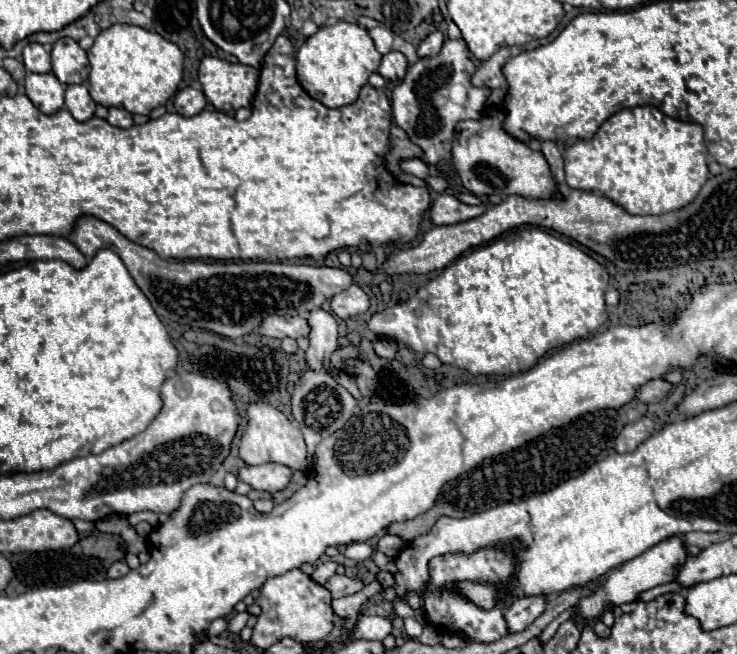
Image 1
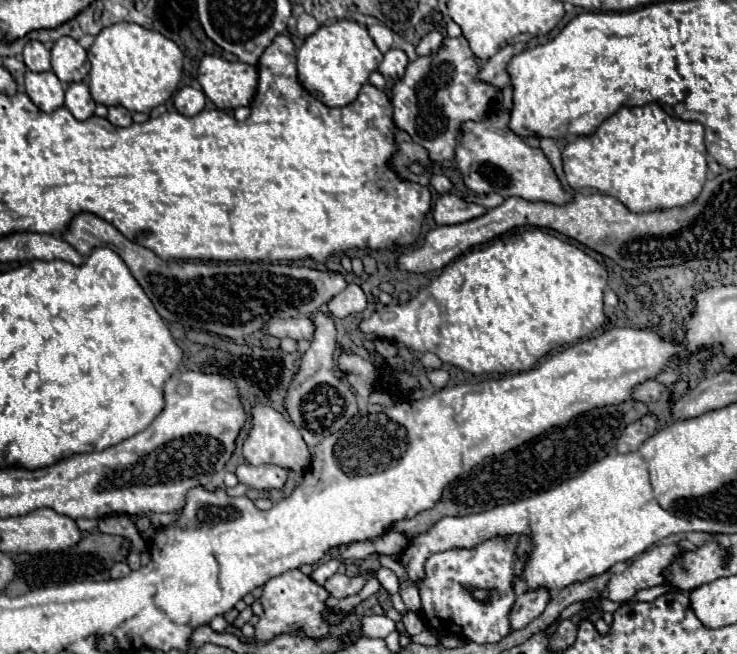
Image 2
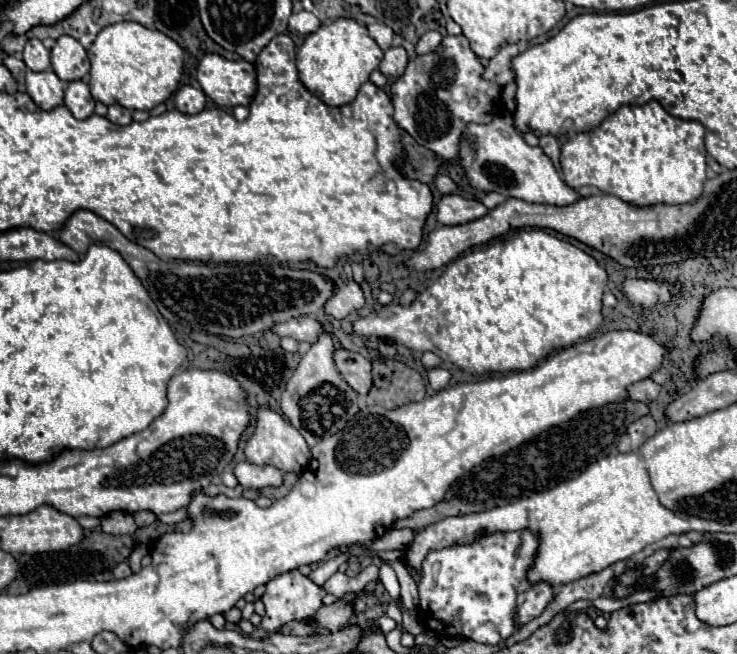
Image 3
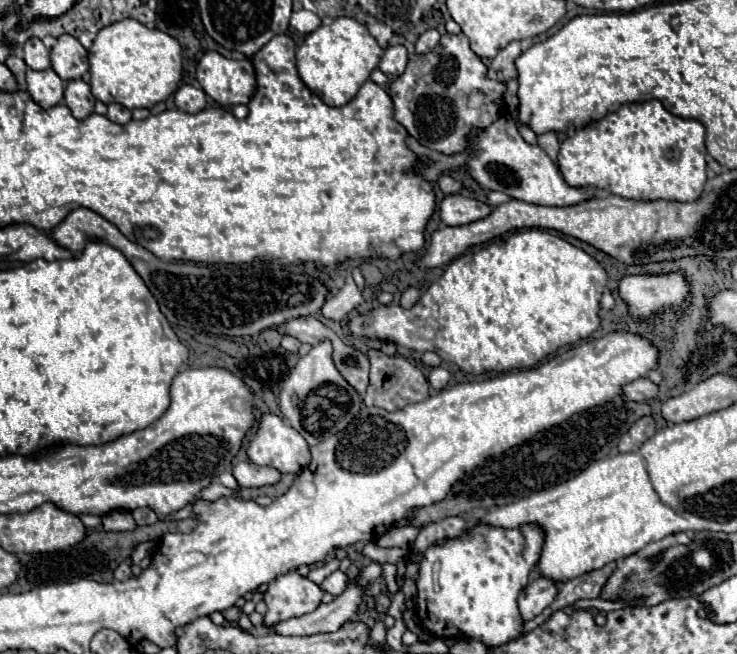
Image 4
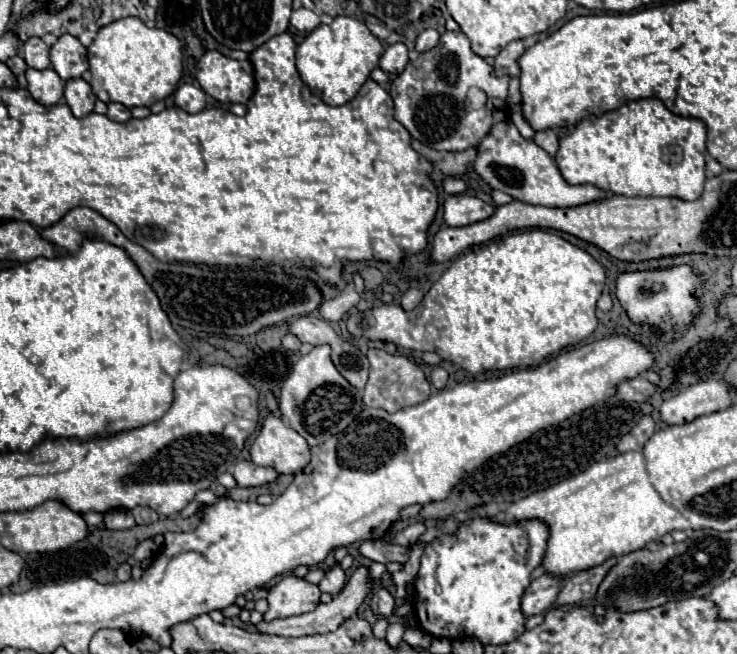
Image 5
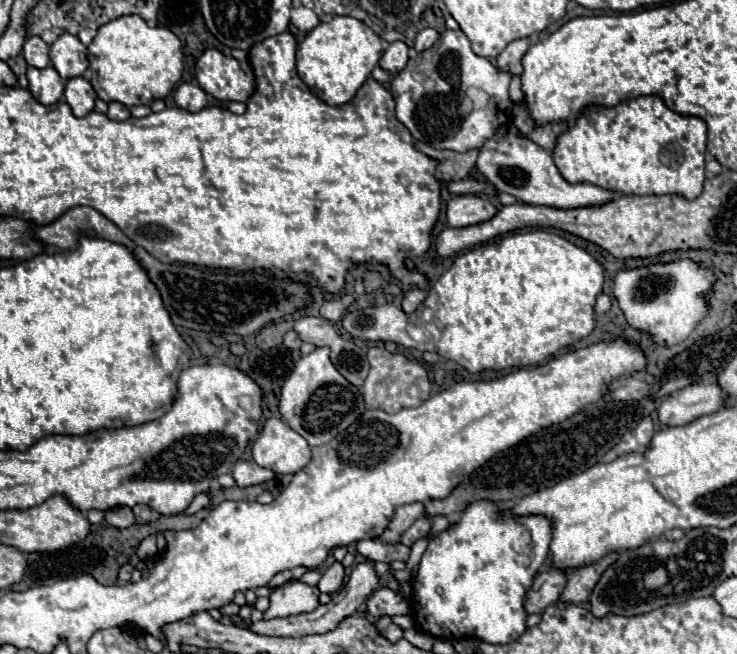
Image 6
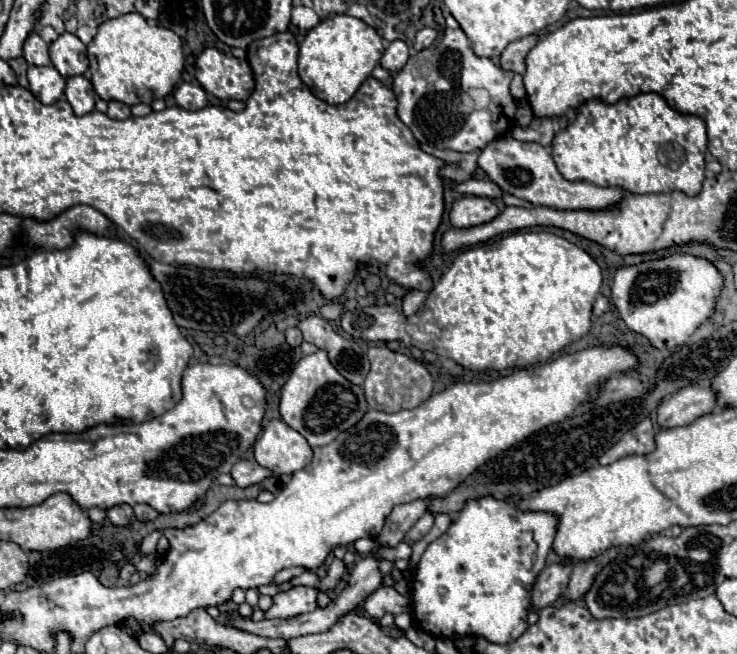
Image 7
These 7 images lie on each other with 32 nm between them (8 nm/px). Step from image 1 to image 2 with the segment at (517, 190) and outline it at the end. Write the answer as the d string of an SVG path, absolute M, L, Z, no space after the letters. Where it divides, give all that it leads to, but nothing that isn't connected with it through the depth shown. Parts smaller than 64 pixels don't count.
M508 114L490 116L482 122L464 122L460 126L454 158L466 188L476 194L496 192L504 198L520 196L524 200L544 200L554 204L562 204L572 198L572 192L562 188L542 150L530 148L508 128Z

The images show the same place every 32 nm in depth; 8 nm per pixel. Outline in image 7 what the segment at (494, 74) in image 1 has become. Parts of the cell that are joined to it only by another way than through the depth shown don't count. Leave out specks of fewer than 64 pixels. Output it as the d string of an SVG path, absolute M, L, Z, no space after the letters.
M526 36L522 40L508 44L500 56L500 68L510 70L514 74L522 74L524 72L524 58L534 44L536 44L536 36Z

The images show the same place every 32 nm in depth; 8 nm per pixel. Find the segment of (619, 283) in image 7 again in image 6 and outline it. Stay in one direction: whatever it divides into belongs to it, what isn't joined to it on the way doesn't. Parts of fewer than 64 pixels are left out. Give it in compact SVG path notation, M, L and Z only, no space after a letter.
M680 260L672 264L656 264L648 268L622 270L614 278L614 296L630 326L648 332L656 344L674 346L696 328L706 316L708 306L704 294L714 282L714 274L692 260Z

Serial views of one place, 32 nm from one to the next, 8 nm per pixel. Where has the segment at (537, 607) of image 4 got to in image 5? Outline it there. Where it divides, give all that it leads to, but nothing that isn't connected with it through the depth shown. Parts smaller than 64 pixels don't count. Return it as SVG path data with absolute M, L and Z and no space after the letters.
M550 574L536 576L526 588L526 592L522 594L522 614L530 618L548 610L554 604L560 592L560 586L562 586L562 580L556 576L550 576Z

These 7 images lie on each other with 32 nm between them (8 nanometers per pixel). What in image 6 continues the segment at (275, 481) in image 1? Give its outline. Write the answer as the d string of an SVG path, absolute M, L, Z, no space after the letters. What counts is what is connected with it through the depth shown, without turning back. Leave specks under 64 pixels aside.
M238 460L234 464L232 476L236 480L238 486L246 488L246 486L256 486L256 484L264 484L268 480L274 480L274 472L270 468L262 468L254 462L246 462L246 460Z

